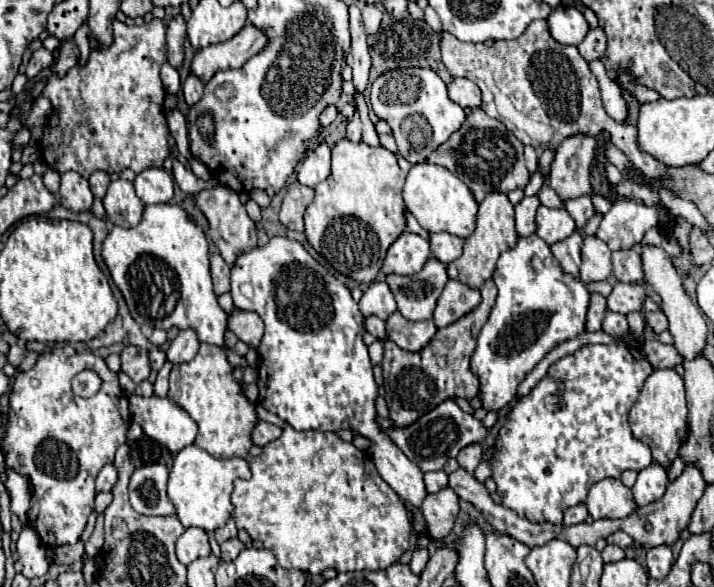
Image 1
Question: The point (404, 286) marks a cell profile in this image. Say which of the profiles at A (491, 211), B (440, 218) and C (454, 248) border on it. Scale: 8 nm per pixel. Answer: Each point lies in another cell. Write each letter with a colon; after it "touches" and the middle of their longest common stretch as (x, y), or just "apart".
A: touches (446, 272)
B: apart
C: touches (438, 259)

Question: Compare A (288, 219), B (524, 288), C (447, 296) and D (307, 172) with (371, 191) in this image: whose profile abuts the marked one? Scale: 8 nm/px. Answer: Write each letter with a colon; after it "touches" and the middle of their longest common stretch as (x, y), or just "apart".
A: touches (305, 210)
B: apart
C: apart
D: touches (330, 169)

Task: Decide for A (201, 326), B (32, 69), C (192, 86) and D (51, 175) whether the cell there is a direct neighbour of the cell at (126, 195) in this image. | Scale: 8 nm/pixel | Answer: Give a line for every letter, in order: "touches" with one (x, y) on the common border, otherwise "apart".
A: touches (131, 226)
B: apart
C: apart
D: apart

